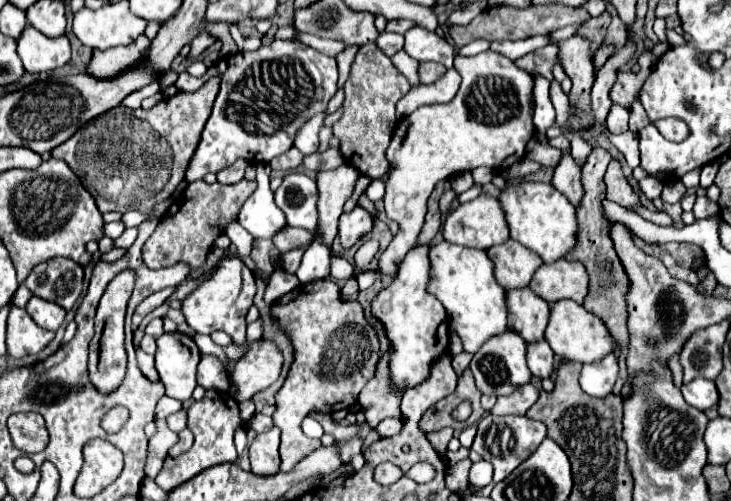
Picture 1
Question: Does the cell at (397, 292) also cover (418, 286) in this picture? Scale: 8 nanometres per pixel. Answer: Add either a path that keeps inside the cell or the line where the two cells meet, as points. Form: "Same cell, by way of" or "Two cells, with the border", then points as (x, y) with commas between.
Same cell, by way of (407, 290)

